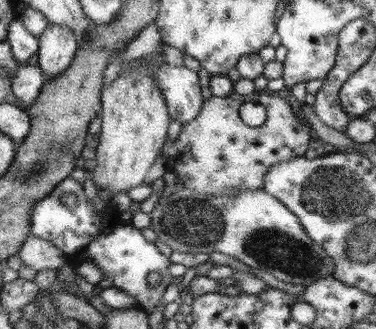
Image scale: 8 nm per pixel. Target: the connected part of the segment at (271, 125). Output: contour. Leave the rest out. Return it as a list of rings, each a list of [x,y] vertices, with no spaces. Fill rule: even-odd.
[[[232,91],[225,97],[205,98],[199,113],[181,125],[175,141],[166,139],[158,152],[165,159],[166,169],[175,173],[185,189],[204,195],[224,189],[255,191],[262,189],[264,175],[271,166],[303,156],[311,130],[276,93],[266,95],[255,91],[244,96]],[[246,101],[266,109],[266,120],[259,127],[247,127],[241,121],[238,109]]]

